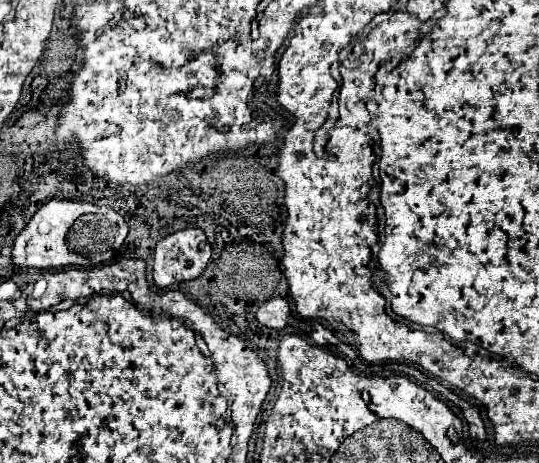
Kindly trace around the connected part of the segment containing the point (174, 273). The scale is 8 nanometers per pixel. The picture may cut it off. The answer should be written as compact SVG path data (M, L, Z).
M186 228L162 238L154 248L156 286L166 288L174 282L198 278L210 256L210 242L200 228Z

